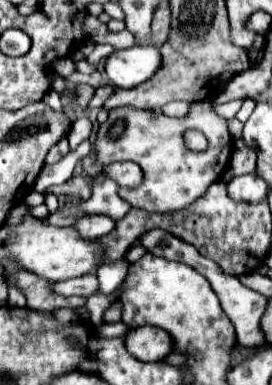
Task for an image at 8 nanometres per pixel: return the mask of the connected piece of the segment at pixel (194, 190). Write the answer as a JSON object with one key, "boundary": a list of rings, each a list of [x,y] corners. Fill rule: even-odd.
{"boundary":[[[195,101],[191,103],[189,115],[181,118],[165,117],[155,111],[141,109],[113,109],[109,111],[109,121],[99,127],[99,135],[95,141],[97,157],[103,165],[113,161],[133,161],[143,169],[143,181],[137,193],[121,193],[125,201],[131,201],[135,207],[145,211],[179,211],[191,205],[197,197],[207,191],[207,185],[219,181],[223,173],[229,169],[233,139],[229,135],[225,119],[211,111],[211,101]],[[125,121],[125,129],[117,139],[109,137],[109,129],[117,123]],[[189,129],[199,129],[209,139],[209,147],[203,153],[193,153],[183,145],[183,134]]]}

